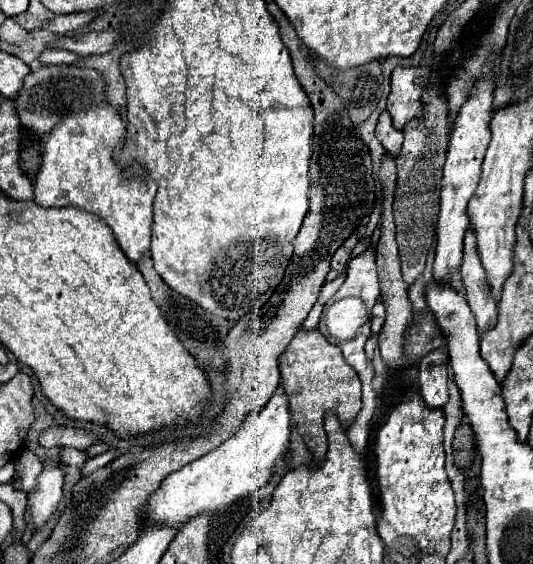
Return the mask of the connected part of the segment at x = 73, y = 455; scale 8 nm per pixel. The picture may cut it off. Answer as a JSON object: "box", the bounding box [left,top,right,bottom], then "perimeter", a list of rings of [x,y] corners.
{"box":[59,447,89,467],"perimeter":[[[61,447],[59,457],[61,457],[63,463],[67,463],[67,465],[75,465],[75,467],[81,467],[85,461],[89,461],[87,455],[85,455],[83,451],[73,449],[73,447]]]}

